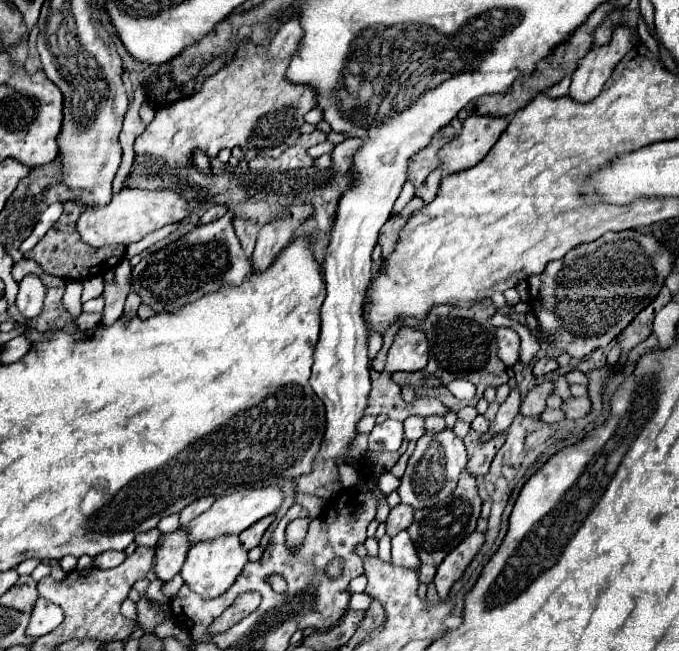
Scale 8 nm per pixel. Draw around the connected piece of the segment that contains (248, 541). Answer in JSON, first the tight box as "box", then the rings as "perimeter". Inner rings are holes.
{"box":[240,515,276,551],"perimeter":[[[268,515],[268,517],[260,519],[260,523],[254,523],[252,527],[248,527],[248,531],[240,533],[240,543],[242,543],[242,547],[244,547],[246,551],[254,549],[254,547],[260,543],[264,531],[270,527],[270,523],[272,523],[274,519],[276,519],[276,515]]]}

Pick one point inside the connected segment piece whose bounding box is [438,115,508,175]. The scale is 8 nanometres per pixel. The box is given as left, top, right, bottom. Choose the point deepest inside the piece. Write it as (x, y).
(478, 134)

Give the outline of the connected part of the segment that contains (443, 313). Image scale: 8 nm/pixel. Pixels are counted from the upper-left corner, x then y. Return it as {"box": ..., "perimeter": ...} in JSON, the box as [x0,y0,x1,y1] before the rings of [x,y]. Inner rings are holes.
{"box":[392,299,508,411],"perimeter":[[[482,299],[472,307],[454,307],[454,305],[434,305],[426,319],[402,319],[400,323],[410,325],[420,329],[422,333],[426,333],[428,343],[430,343],[430,361],[422,371],[414,371],[408,373],[410,377],[404,379],[404,373],[392,373],[392,379],[398,385],[414,385],[418,395],[432,395],[444,401],[444,405],[448,405],[450,409],[458,411],[464,405],[476,405],[476,401],[482,397],[482,393],[486,391],[486,387],[498,387],[502,383],[508,383],[508,375],[506,375],[506,367],[502,365],[502,361],[496,355],[496,337],[494,337],[494,325],[488,323],[488,317],[492,317],[496,313],[496,307],[492,305],[490,299]],[[426,377],[438,377],[442,383],[440,387],[428,387],[426,385]],[[454,379],[466,379],[470,383],[476,385],[476,397],[472,401],[458,401],[450,391],[448,391],[448,383]]]}

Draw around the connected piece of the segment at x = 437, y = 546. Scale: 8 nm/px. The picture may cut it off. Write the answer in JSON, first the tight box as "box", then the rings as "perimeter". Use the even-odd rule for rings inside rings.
{"box":[406,471,482,583],"perimeter":[[[462,471],[454,493],[452,493],[450,501],[444,507],[414,511],[414,521],[412,521],[412,525],[406,531],[410,533],[410,539],[414,541],[418,557],[420,557],[420,567],[418,567],[420,581],[430,583],[434,579],[434,575],[436,575],[438,565],[444,561],[444,557],[466,535],[470,535],[476,529],[476,519],[480,517],[480,507],[482,507],[482,499],[480,499],[478,489],[476,489],[476,479],[468,471]]]}

